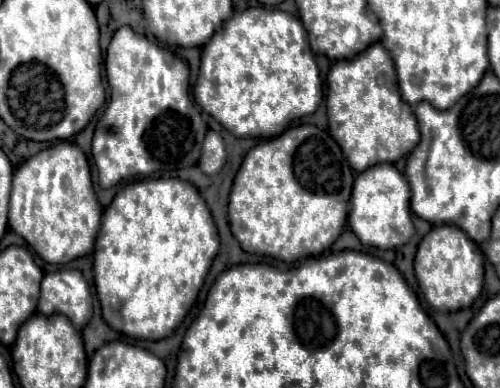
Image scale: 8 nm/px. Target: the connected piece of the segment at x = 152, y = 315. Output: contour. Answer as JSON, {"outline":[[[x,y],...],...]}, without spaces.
{"outline":[[[143,179],[126,185],[106,207],[94,251],[94,283],[106,323],[130,337],[158,341],[172,335],[190,311],[220,247],[212,215],[196,187],[182,179]]]}

